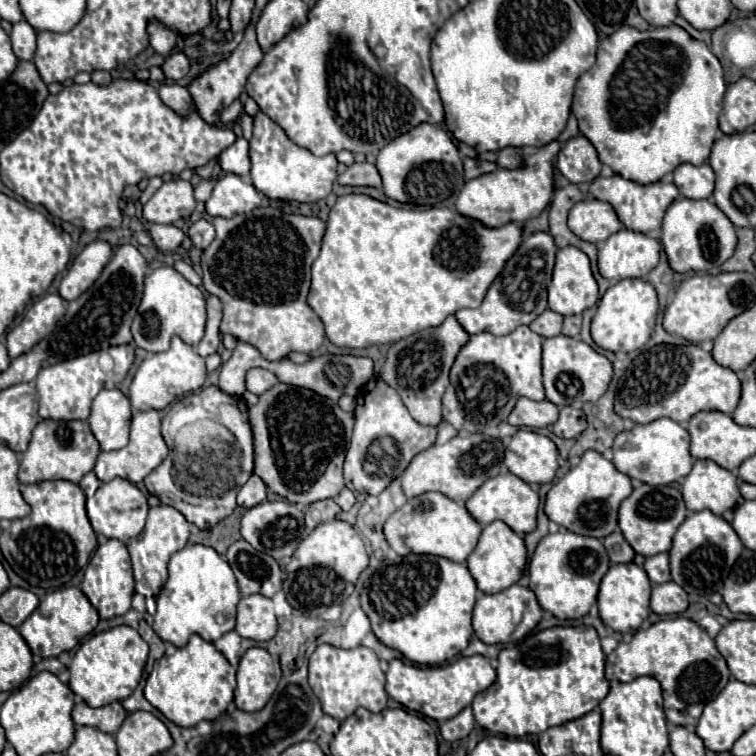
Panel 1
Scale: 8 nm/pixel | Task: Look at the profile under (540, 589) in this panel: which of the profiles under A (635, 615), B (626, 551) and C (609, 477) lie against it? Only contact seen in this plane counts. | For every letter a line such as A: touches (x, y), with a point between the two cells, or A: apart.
A: touches (600, 582)
B: touches (606, 551)
C: touches (579, 533)

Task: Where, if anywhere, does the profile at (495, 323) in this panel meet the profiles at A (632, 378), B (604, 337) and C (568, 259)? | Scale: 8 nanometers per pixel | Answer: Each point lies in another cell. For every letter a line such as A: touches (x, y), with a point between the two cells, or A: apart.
A: apart
B: apart
C: touches (551, 278)

